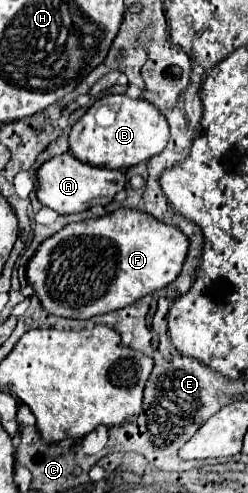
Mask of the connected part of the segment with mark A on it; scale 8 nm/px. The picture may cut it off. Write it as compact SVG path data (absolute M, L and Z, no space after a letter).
M71 153L51 157L37 169L39 177L39 189L37 189L37 199L41 205L51 207L59 215L69 215L69 213L81 213L87 209L87 205L109 205L113 197L125 189L127 179L123 171L119 169L103 169L103 167L91 167L87 163L81 163L75 159Z

